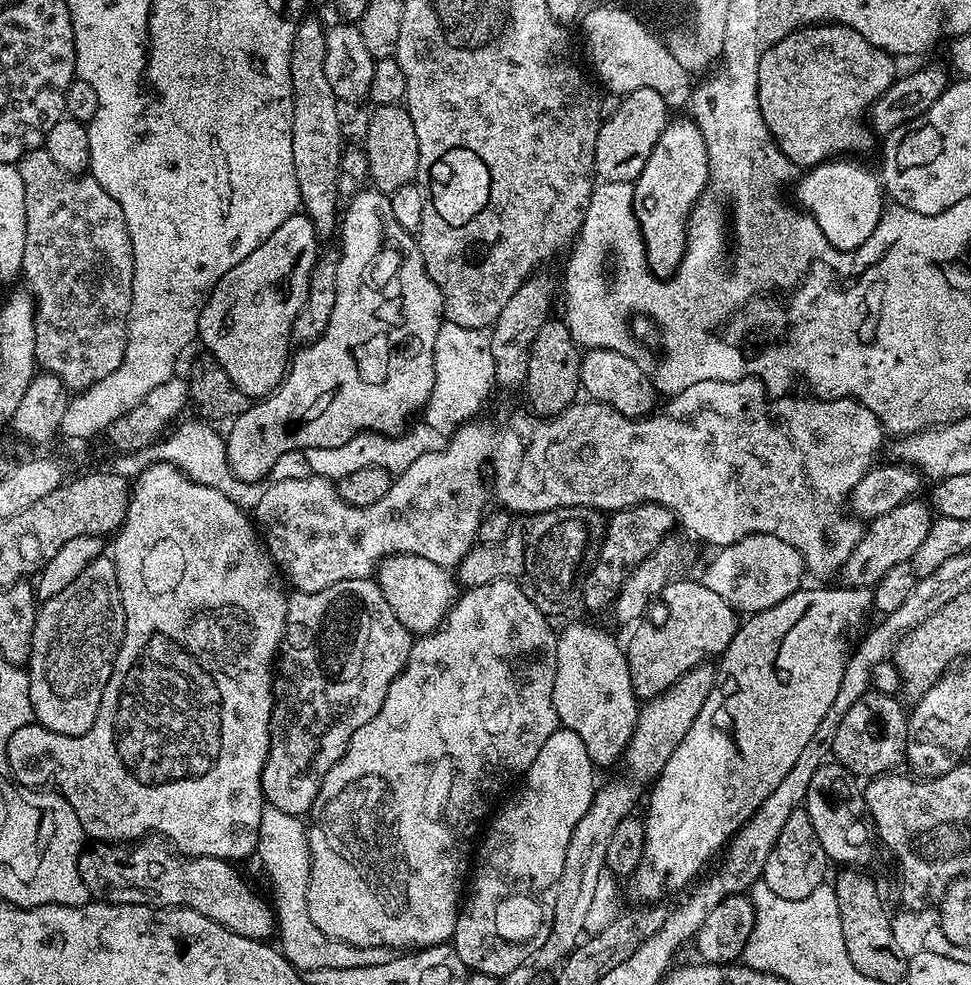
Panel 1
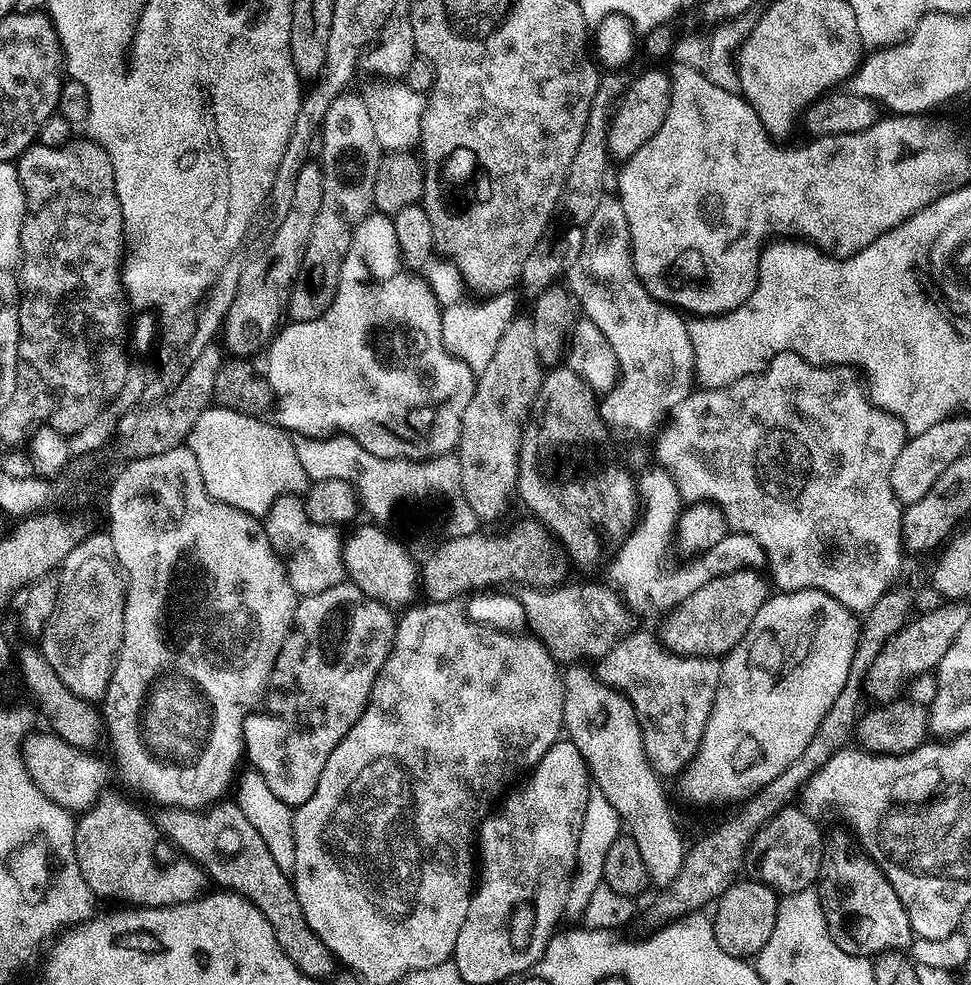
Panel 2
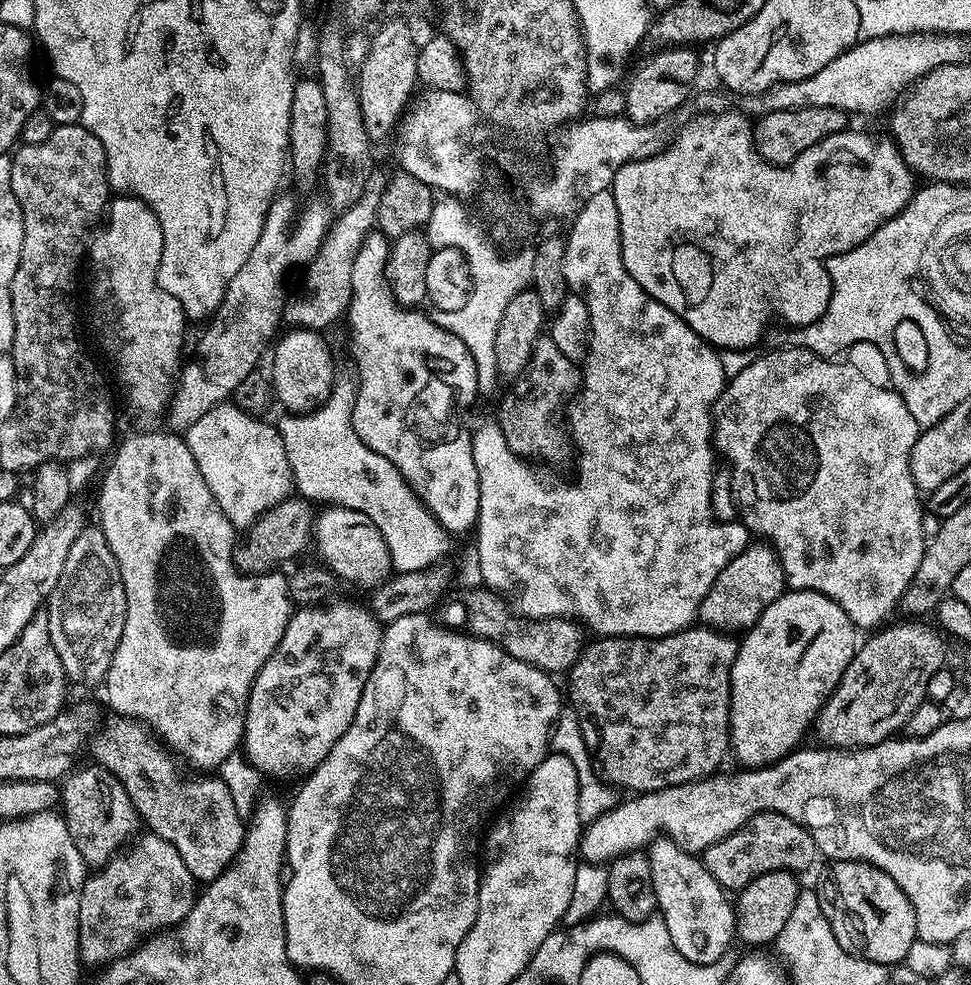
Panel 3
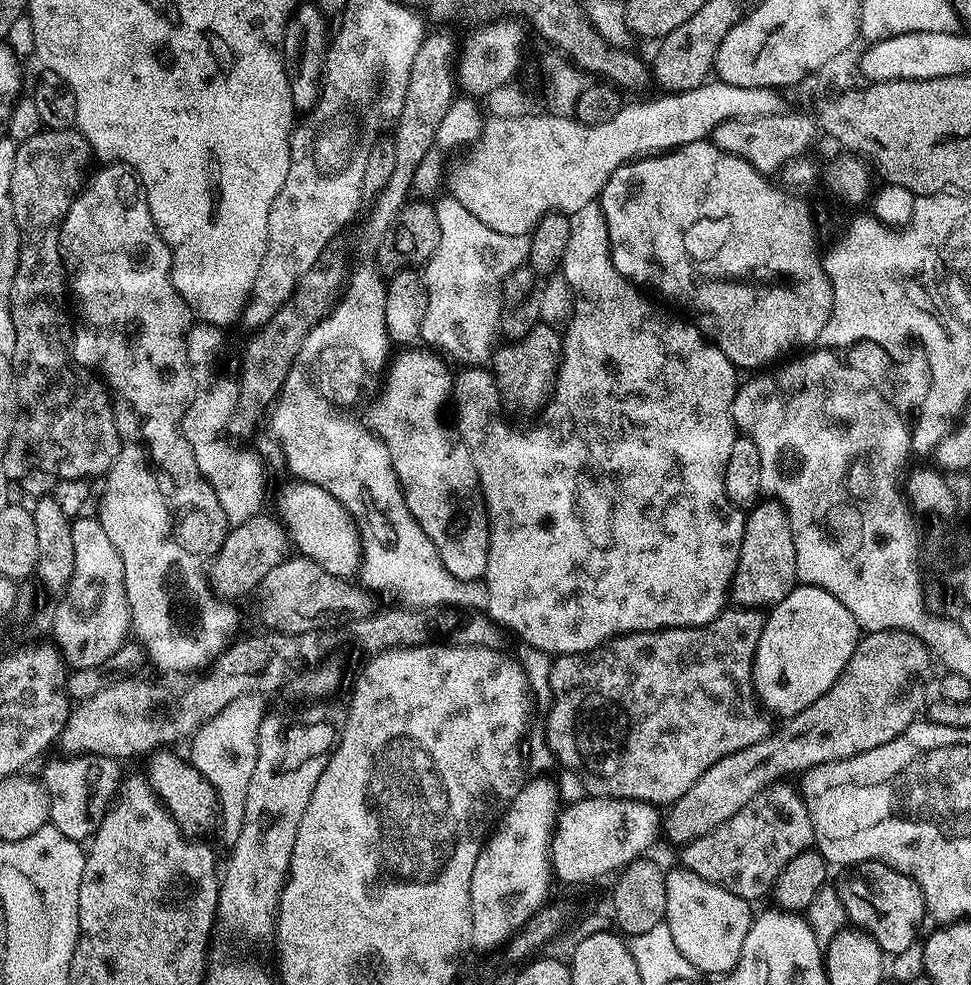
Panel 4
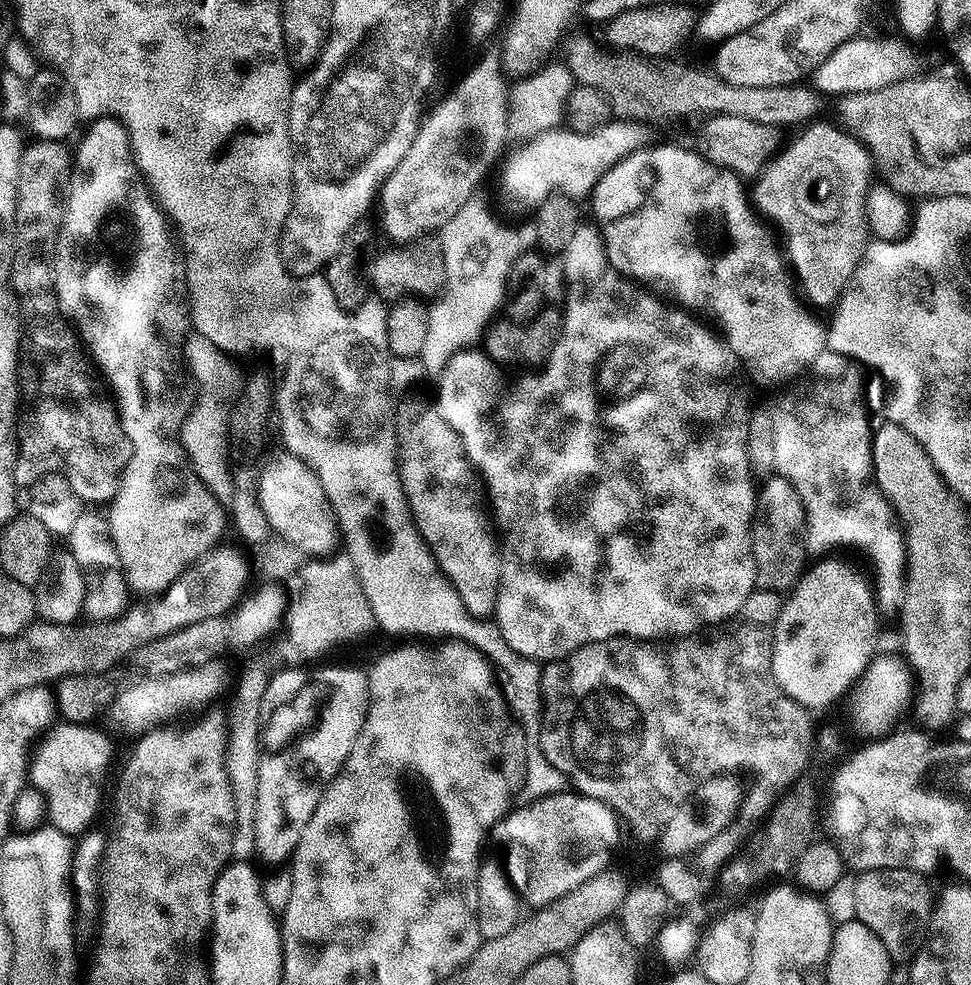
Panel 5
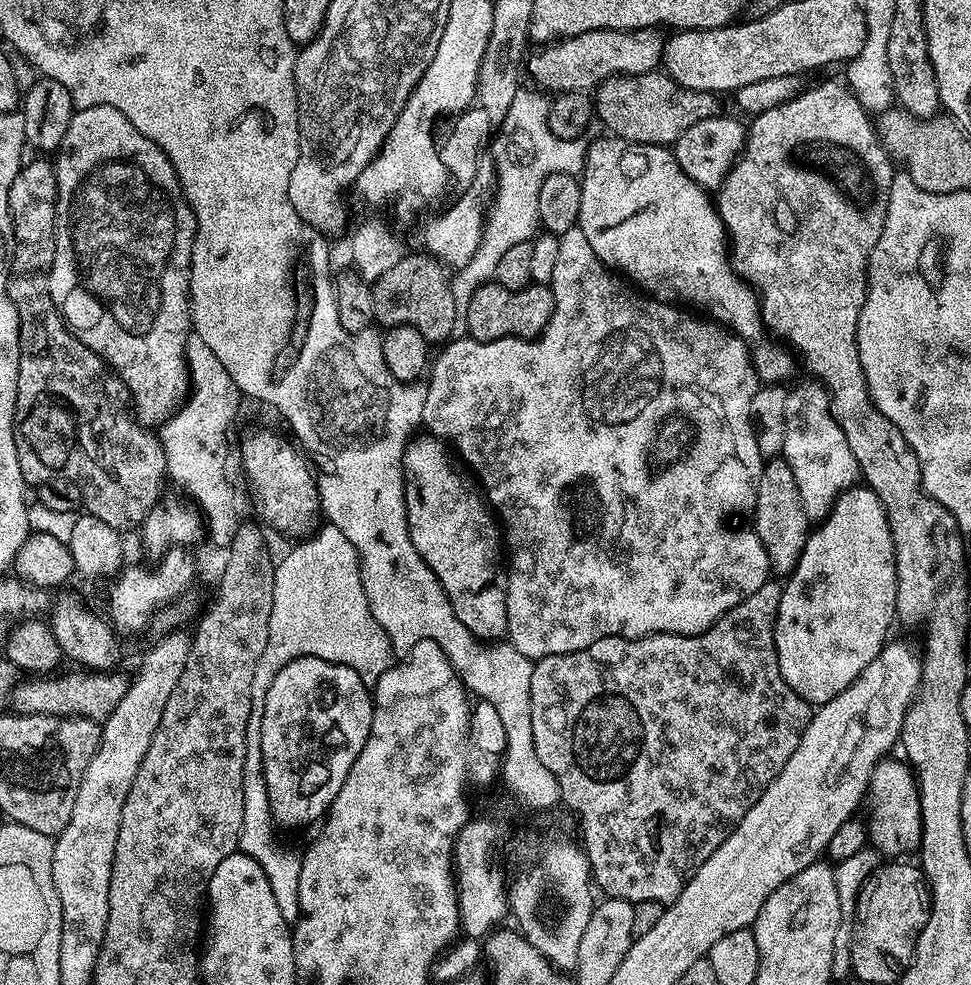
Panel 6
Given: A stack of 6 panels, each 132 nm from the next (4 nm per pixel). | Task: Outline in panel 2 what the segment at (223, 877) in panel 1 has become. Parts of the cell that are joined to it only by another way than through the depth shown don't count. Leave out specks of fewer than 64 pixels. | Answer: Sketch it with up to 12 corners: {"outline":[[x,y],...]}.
{"outline":[[120,796],[76,820],[93,896],[161,908],[209,891],[193,860],[156,861],[162,833]]}

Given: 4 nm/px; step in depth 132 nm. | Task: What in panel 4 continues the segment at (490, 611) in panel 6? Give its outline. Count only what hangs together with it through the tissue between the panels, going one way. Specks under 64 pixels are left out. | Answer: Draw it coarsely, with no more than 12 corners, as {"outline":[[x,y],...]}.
{"outline":[[443,355],[393,358],[366,424],[442,566],[476,582],[488,513],[440,417]]}

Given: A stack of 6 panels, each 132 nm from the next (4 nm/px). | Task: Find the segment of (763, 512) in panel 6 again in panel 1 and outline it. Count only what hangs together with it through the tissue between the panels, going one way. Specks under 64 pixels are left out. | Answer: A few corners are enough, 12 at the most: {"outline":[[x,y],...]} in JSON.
{"outline":[[699,579],[670,581],[626,640],[644,702],[738,627]]}

